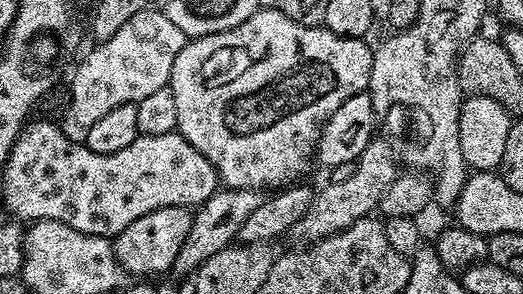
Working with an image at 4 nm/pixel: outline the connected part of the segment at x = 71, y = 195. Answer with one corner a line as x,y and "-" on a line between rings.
178,131
156,136
139,136
130,148
117,150
115,156
93,154
88,148
84,152
63,152
61,168
57,176
57,188
53,190
53,204
49,206
49,220
60,220
65,226
73,226
73,230
81,230
81,234
106,236
114,238
125,230
125,226
133,226
137,218
149,214
165,206
191,208
203,204
217,191
215,168

